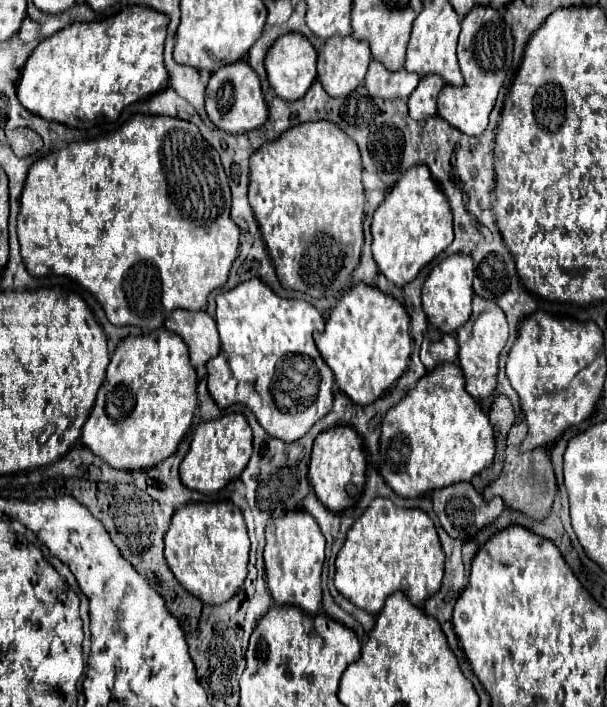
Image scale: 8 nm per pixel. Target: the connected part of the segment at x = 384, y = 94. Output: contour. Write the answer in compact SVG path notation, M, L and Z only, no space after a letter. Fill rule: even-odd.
M378 60L370 62L366 74L366 90L370 92L370 96L378 98L408 98L418 86L418 82L418 74L412 74L404 68L398 72L390 72Z

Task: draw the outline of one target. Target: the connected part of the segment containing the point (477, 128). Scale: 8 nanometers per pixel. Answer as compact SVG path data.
M474 8L464 20L458 42L458 64L464 76L464 86L444 86L438 96L438 116L442 116L456 130L476 136L488 126L488 116L494 108L496 96L512 66L514 38L502 14L494 8Z

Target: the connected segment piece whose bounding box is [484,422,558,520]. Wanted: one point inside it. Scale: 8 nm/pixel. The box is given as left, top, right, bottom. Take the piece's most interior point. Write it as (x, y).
(527, 484)

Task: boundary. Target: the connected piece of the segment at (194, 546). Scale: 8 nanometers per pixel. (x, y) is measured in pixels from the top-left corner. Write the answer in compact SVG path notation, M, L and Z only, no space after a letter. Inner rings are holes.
M232 502L186 504L172 516L172 524L164 536L166 562L176 580L204 604L228 602L246 580L250 540L244 516Z

